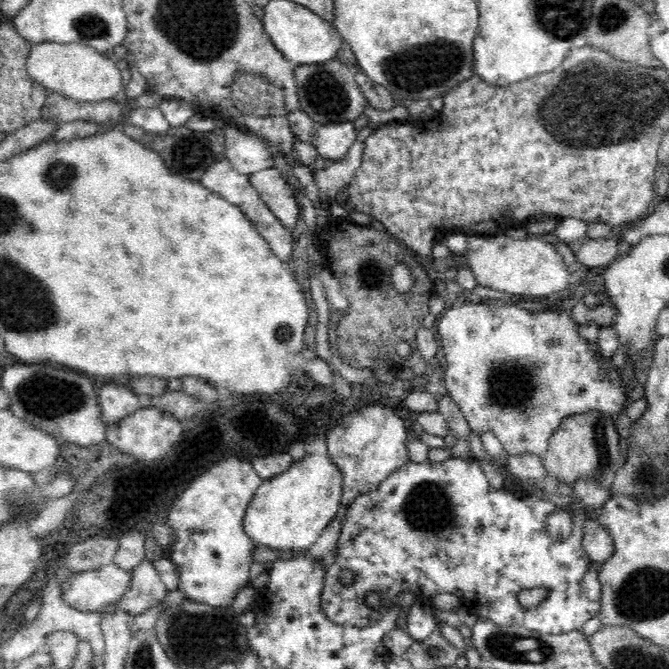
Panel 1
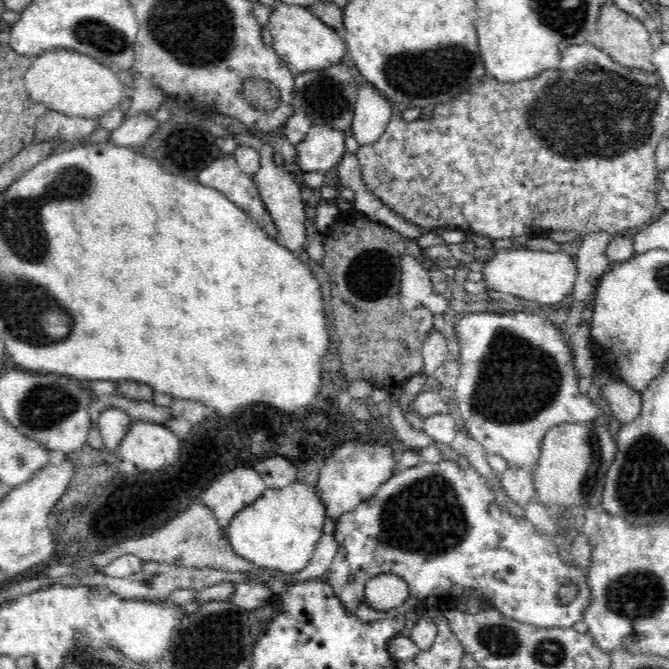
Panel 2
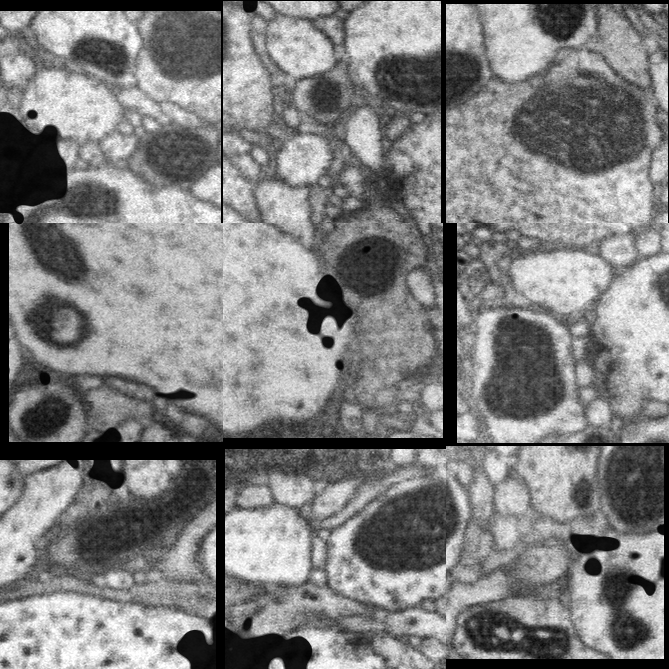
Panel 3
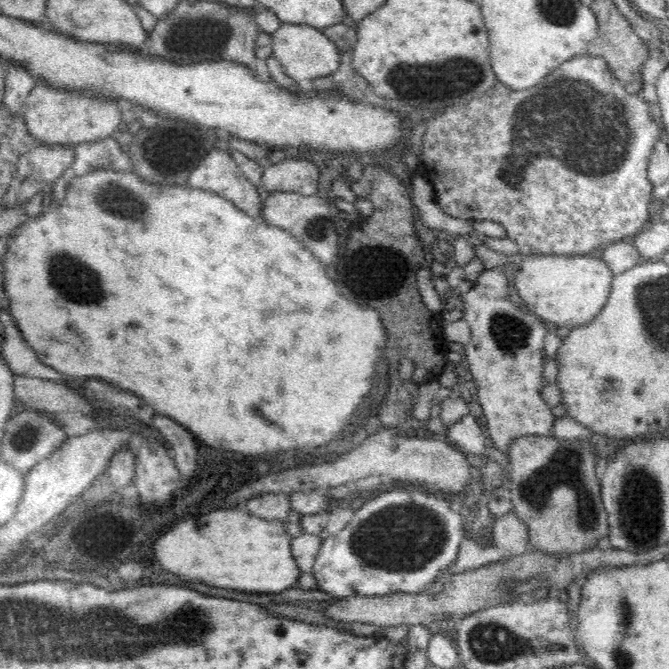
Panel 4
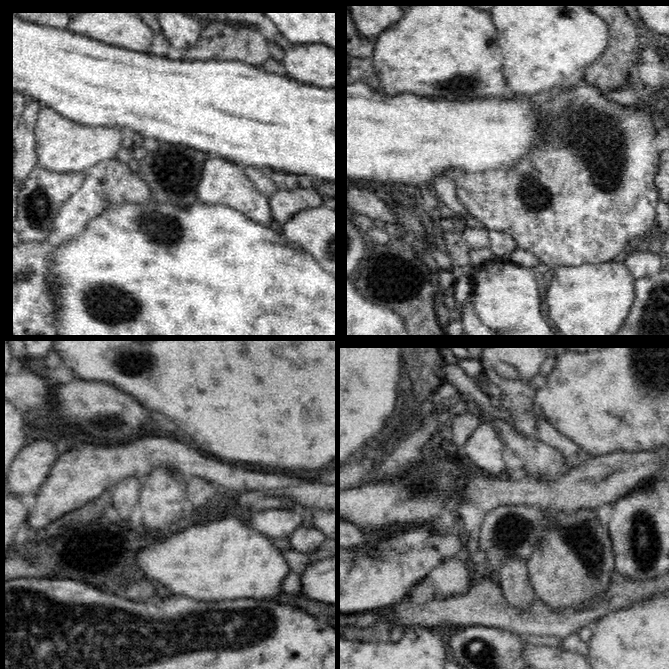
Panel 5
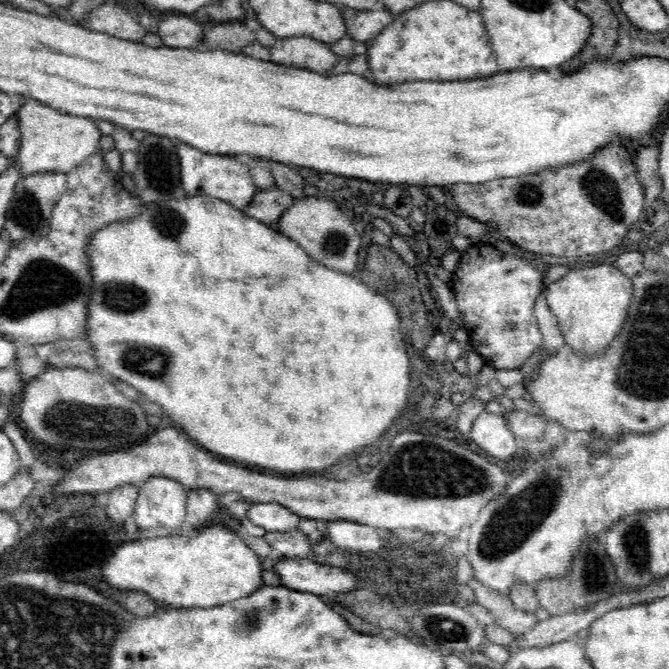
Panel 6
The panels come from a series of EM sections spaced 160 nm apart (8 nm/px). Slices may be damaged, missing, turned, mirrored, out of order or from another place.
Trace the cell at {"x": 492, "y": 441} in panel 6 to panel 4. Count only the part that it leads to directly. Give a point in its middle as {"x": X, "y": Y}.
{"x": 466, "y": 436}

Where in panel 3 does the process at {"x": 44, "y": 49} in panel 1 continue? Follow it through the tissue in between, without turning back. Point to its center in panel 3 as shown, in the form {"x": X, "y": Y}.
{"x": 61, "y": 105}

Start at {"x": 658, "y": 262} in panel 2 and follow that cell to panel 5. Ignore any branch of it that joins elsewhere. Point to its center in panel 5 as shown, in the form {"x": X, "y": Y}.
{"x": 656, "y": 381}

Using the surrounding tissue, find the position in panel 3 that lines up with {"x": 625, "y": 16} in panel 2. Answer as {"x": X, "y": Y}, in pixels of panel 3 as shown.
{"x": 623, "y": 19}

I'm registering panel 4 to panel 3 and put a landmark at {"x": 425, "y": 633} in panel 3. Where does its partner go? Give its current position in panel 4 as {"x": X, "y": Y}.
{"x": 424, "y": 631}

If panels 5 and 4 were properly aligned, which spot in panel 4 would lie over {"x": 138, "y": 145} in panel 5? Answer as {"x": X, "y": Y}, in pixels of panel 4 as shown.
{"x": 126, "y": 133}

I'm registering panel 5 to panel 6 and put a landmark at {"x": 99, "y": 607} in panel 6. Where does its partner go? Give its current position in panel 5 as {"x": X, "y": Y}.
{"x": 104, "y": 613}

